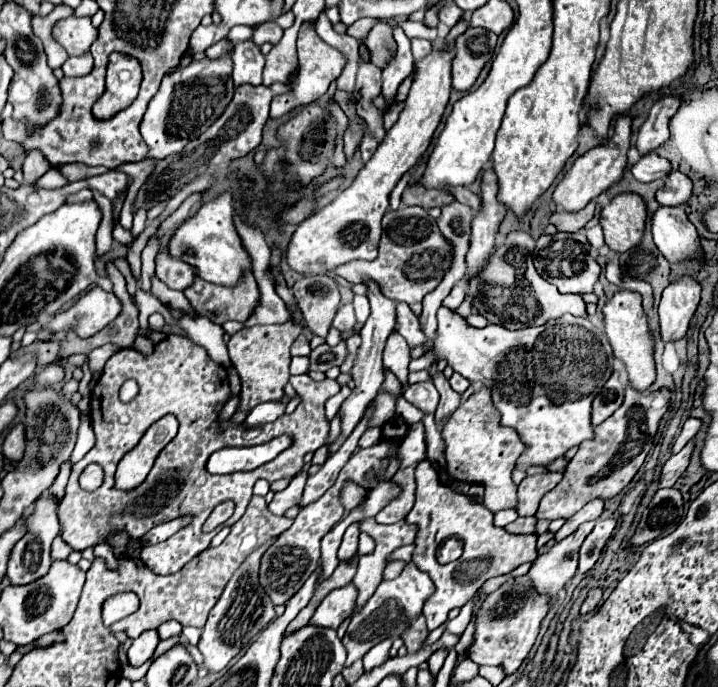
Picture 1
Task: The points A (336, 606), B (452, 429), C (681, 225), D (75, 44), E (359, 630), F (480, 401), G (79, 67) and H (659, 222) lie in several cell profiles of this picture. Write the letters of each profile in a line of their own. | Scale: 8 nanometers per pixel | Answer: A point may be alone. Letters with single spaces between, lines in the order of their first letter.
A
B F
C H
D
E
G

